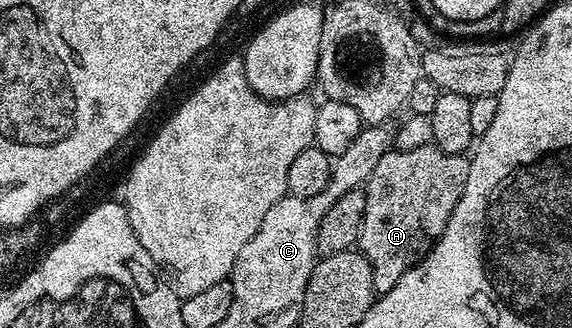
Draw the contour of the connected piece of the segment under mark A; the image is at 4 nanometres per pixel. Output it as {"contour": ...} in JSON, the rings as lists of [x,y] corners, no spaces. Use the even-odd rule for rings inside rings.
{"contour":[[[432,143],[419,146],[419,150],[391,150],[379,158],[375,170],[371,170],[371,178],[366,180],[363,191],[367,198],[367,210],[363,214],[363,226],[359,230],[356,247],[371,262],[371,278],[373,291],[380,294],[391,290],[407,270],[411,270],[421,262],[433,249],[433,243],[441,237],[459,198],[463,194],[463,186],[467,186],[470,157],[465,154],[447,154]]]}

